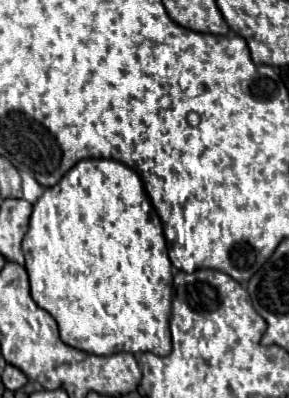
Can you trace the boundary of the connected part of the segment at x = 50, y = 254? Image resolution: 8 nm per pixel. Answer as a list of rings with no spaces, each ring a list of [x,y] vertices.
[[[84,159],[76,163],[58,185],[46,189],[34,203],[30,229],[24,241],[22,249],[26,255],[32,299],[56,319],[60,339],[66,345],[92,355],[150,351],[164,357],[172,351],[168,327],[174,291],[172,263],[168,259],[162,221],[136,171],[114,159]]]

